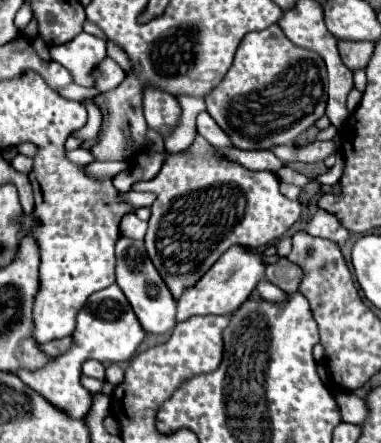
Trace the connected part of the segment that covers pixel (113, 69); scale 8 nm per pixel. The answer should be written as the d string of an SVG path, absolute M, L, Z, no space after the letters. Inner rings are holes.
M102 60L102 62L100 62L100 84L96 82L94 88L96 88L98 92L106 92L106 90L116 88L122 80L124 80L122 68L120 68L114 60Z

